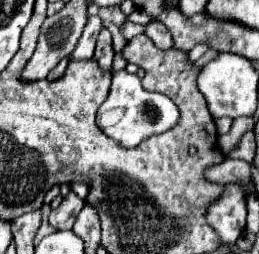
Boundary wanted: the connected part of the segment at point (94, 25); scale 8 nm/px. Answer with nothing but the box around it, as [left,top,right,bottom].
[70,16,102,60]

